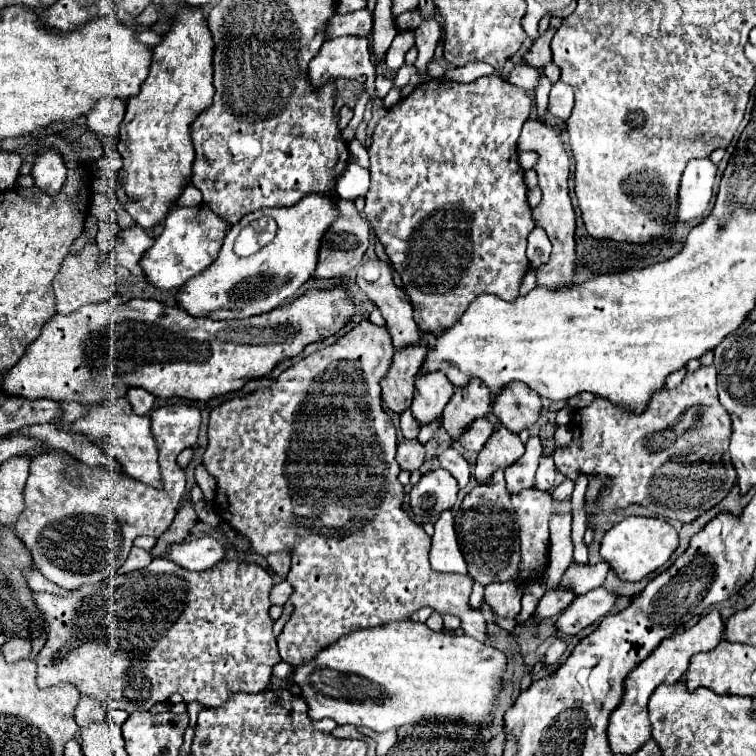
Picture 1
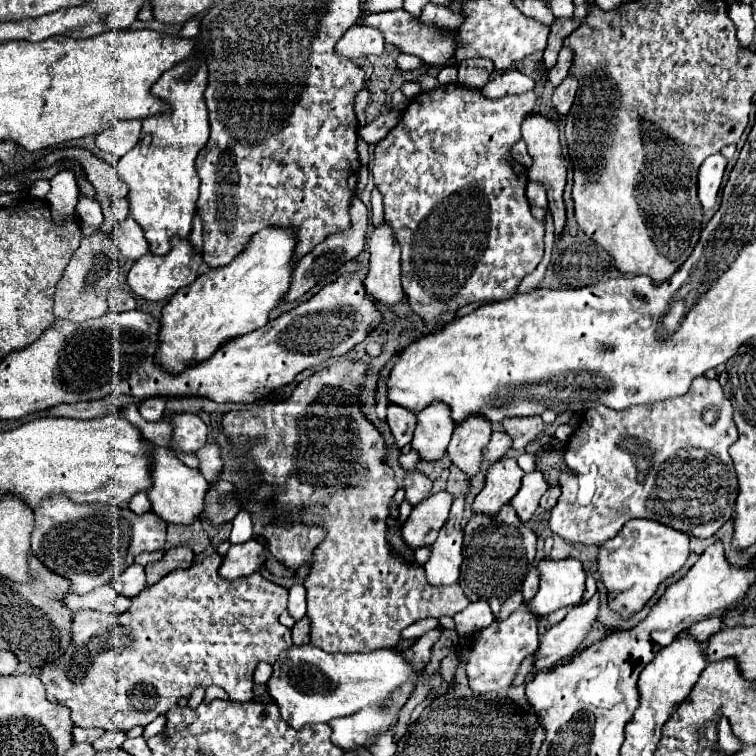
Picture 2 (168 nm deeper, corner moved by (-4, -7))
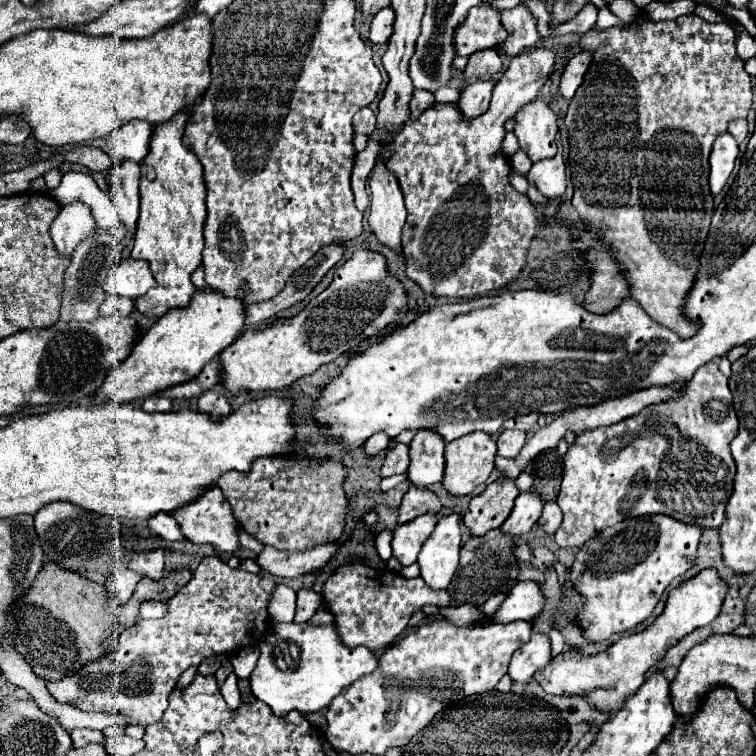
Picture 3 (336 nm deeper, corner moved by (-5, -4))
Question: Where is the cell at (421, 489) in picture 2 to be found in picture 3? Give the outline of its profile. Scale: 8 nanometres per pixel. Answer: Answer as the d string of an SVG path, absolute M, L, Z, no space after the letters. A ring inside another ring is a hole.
M411 485L409 491L403 495L399 515L397 515L397 525L405 525L415 517L431 511L433 513L441 511L441 501L437 499L437 495L431 493L429 489L417 489L415 485Z

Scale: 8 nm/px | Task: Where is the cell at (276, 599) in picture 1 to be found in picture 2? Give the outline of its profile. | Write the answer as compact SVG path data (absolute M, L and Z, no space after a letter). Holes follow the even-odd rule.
M294 584L288 594L288 612L294 620L300 620L306 614L306 590L302 584Z

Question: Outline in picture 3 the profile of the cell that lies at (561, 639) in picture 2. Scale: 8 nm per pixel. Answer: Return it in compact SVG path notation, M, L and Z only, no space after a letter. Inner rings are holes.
M533 633L531 639L513 653L507 673L513 683L529 683L533 675L549 663L549 659L549 637Z

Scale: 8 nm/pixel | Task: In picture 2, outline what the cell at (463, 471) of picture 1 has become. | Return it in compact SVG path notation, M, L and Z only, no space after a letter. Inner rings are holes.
M466 480L466 492L454 498L450 516L442 526L436 542L432 544L432 556L424 564L426 578L430 584L454 584L460 578L460 564L462 564L462 514L466 504L466 494L470 490L470 480Z

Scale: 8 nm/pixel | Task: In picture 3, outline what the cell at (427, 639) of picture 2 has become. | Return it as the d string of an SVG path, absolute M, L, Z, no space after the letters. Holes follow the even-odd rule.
M445 619L423 623L387 647L373 673L359 677L329 703L325 737L337 751L353 755L383 755L389 747L407 747L449 703L491 691L507 673L513 651L529 637L531 625L527 621L466 627L455 627Z

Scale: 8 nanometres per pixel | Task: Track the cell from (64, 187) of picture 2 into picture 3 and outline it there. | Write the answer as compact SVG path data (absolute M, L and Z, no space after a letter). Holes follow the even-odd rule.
M71 203L61 209L57 219L51 225L51 237L53 243L63 257L71 257L79 243L83 243L87 237L95 235L97 225L91 217L91 211L83 203Z

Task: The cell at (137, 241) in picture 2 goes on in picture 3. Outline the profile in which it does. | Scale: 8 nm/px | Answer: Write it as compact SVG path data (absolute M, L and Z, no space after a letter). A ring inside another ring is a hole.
M129 159L113 165L109 171L109 194L113 197L122 223L133 231L139 217L139 181L141 165Z

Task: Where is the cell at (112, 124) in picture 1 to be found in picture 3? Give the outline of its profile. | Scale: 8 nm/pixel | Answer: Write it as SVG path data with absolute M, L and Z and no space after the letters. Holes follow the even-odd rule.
M129 121L121 125L121 129L111 133L107 139L117 157L141 163L149 153L151 135L153 135L153 125L145 121Z

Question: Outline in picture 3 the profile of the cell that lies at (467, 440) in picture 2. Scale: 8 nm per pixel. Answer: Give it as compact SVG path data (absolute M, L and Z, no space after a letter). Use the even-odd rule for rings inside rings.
M471 433L469 437L451 441L445 449L447 465L441 481L447 493L455 497L471 495L491 475L495 455L495 439L485 433Z

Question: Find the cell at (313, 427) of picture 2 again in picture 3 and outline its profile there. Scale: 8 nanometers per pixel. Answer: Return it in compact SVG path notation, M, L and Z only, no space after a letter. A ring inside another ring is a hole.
M353 563L341 567L335 575L325 583L325 605L335 615L335 627L343 635L343 643L347 647L367 647L373 653L381 653L387 649L407 627L413 611L421 609L421 605L431 603L437 607L447 607L451 597L447 591L433 591L425 585L423 579L403 579L391 571L377 571L365 567L361 563Z

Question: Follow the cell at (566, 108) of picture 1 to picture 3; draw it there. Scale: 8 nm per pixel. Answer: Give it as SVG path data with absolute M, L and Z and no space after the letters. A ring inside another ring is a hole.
M577 53L565 67L563 71L563 77L561 77L561 85L559 85L559 93L565 97L565 99L573 99L577 87L583 83L583 77L587 73L587 67L591 65L593 61L593 55L591 53Z

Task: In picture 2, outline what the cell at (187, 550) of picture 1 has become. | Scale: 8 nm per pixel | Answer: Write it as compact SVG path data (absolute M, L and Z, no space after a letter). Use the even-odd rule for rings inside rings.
M248 540L244 544L234 544L222 556L222 564L218 568L218 574L222 578L240 578L248 576L252 572L258 572L266 560L264 548L258 540Z

